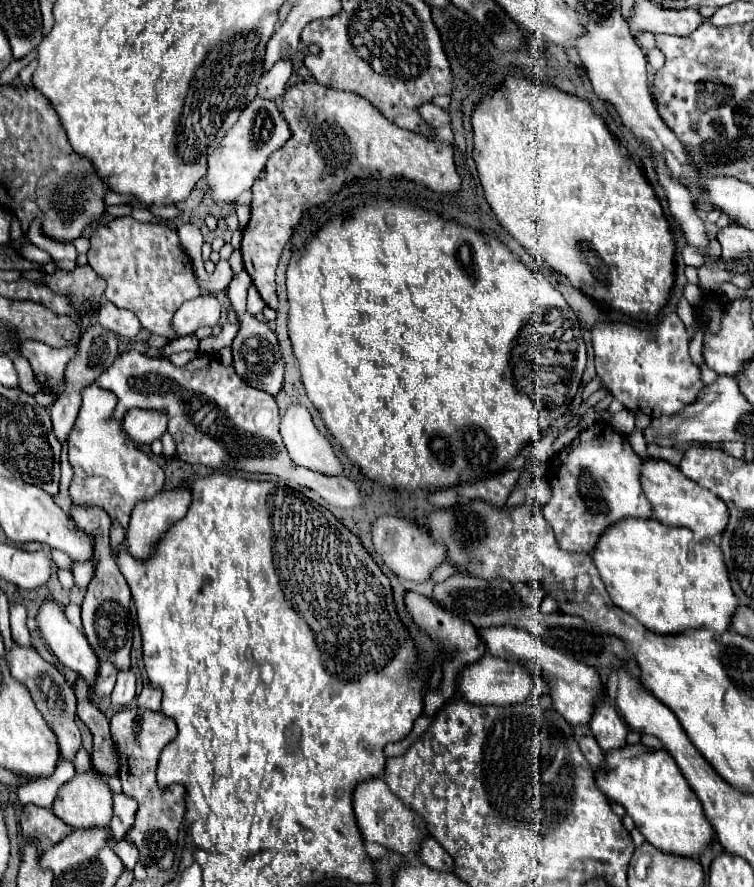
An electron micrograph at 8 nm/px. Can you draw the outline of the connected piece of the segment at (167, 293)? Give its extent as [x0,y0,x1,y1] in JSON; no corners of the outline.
[88,217,202,341]

